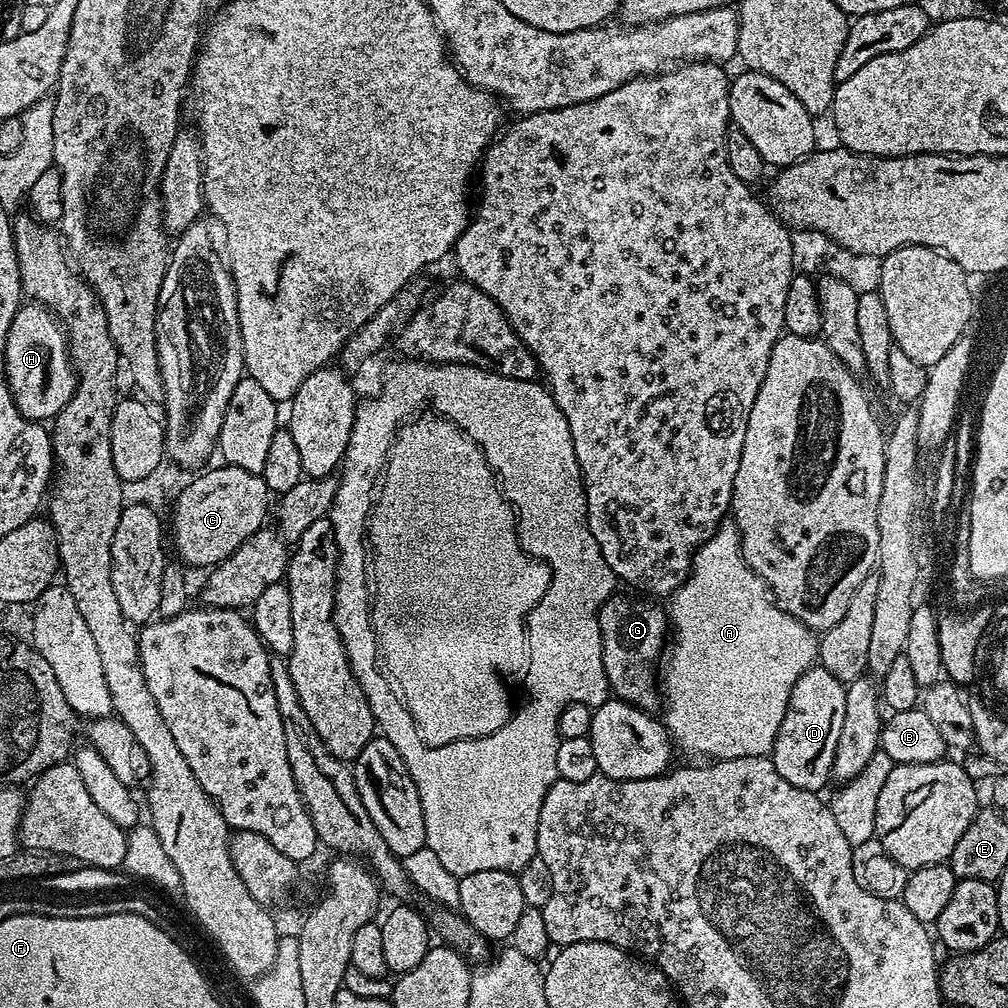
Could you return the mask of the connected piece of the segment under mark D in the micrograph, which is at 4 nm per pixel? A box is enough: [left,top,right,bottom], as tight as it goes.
[770,666,846,793]

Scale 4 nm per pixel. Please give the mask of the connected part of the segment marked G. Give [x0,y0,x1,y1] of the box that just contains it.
[599,594,670,709]

